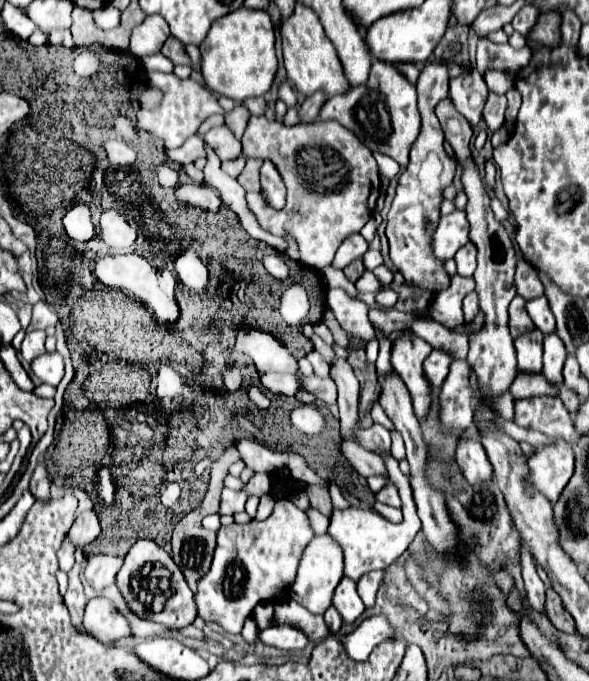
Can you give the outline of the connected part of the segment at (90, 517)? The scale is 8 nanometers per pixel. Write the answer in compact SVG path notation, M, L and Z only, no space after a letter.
M94 512L80 514L68 532L68 538L74 544L74 548L80 548L80 550L92 544L98 536L100 536L100 522Z

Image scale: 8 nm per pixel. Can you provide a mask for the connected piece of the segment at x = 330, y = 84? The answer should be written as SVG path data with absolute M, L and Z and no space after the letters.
M298 2L294 8L294 14L282 22L280 40L282 40L284 66L288 72L288 80L300 94L304 94L308 98L314 92L322 92L328 100L330 96L346 94L350 90L348 80L344 76L342 62L338 58L338 52L336 52L332 40L326 36L324 28L322 28L316 12L312 12L312 8Z

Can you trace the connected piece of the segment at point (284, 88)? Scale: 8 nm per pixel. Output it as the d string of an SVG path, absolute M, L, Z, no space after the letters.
M284 80L282 82L282 86L279 88L279 98L282 98L288 106L296 106L296 94L294 94L294 90L292 90L292 86L288 80Z

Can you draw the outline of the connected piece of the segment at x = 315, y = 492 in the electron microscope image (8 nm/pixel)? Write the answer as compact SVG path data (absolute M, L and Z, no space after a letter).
M308 486L306 492L308 492L308 498L310 498L312 508L320 510L324 516L330 516L330 512L332 512L332 502L330 502L330 492L328 492L328 488Z

